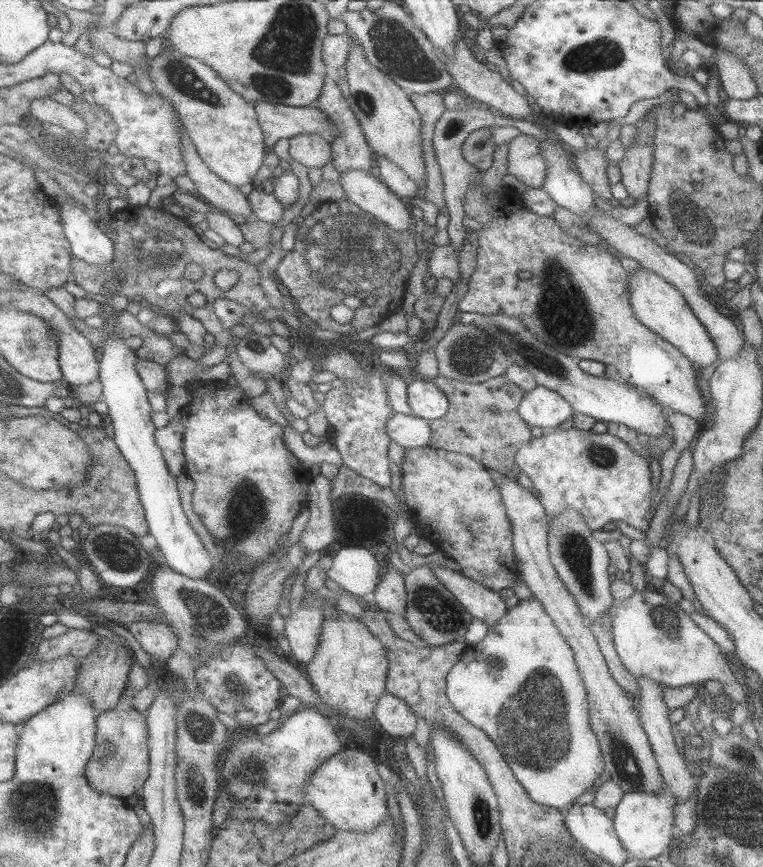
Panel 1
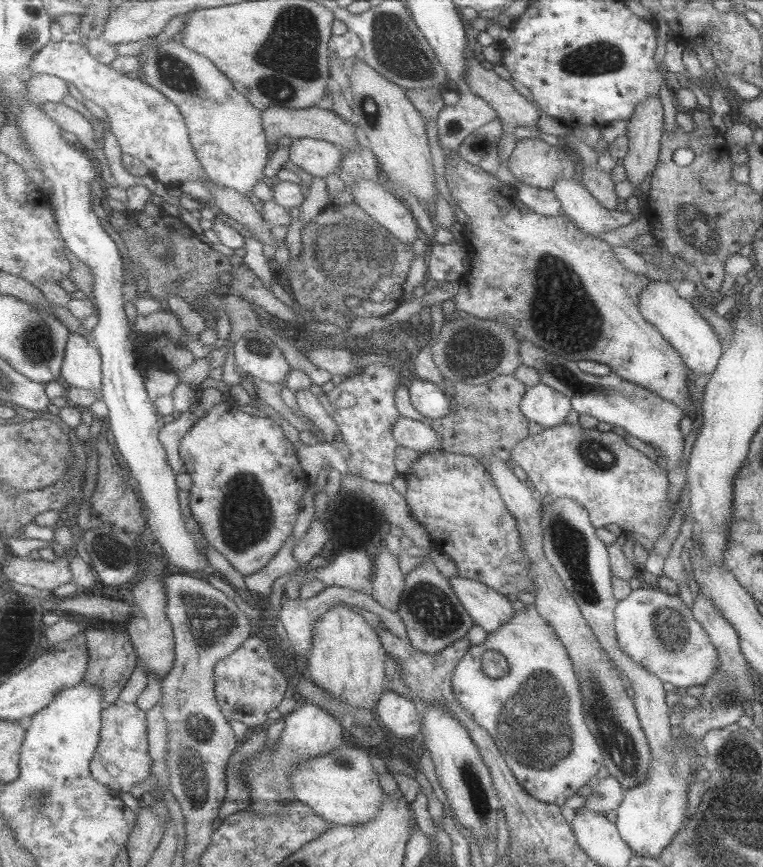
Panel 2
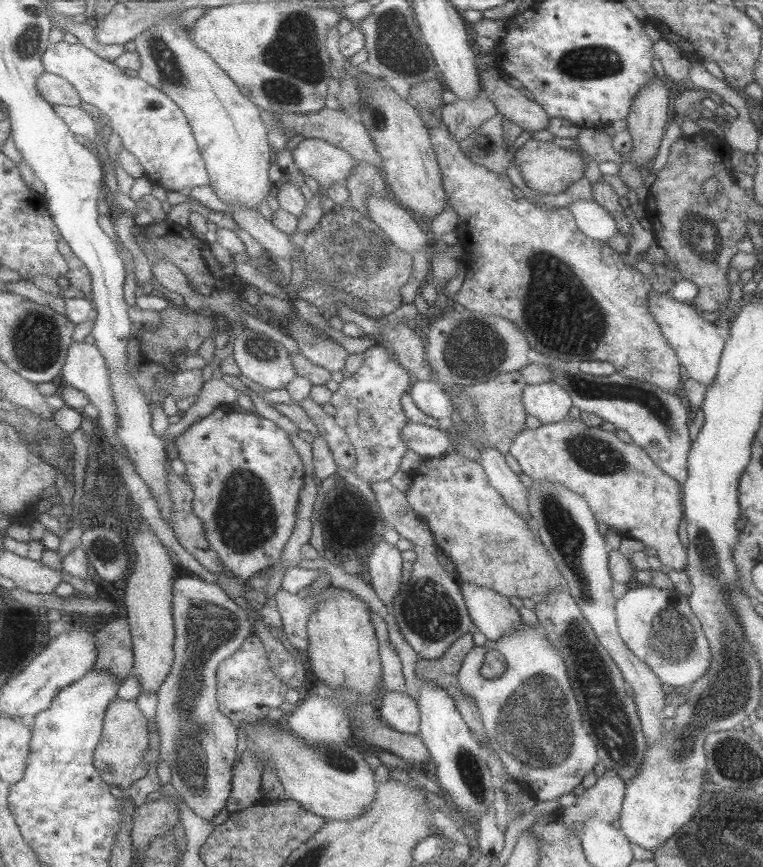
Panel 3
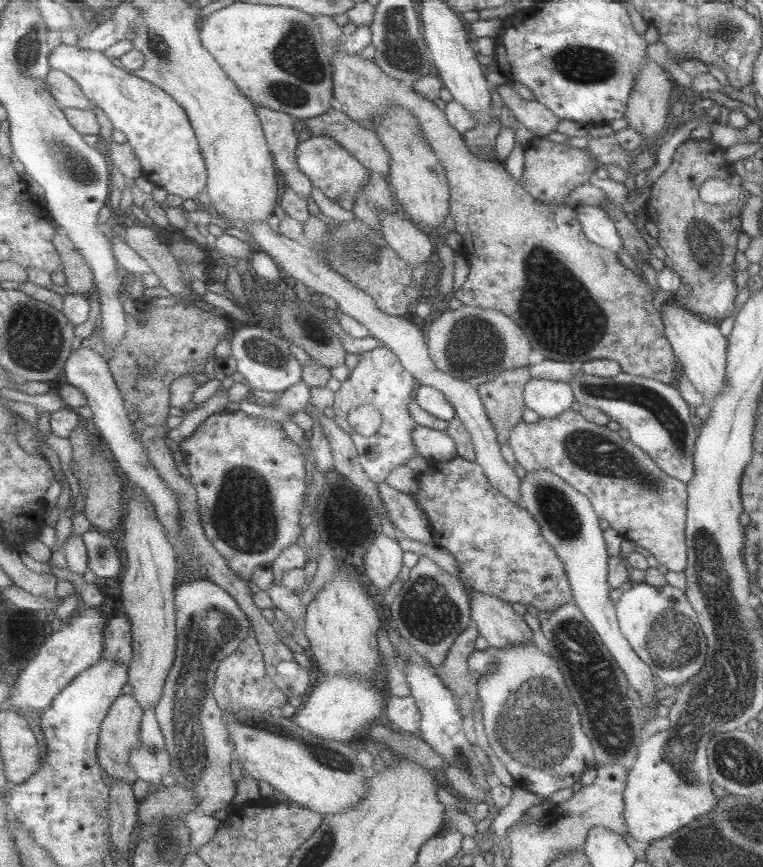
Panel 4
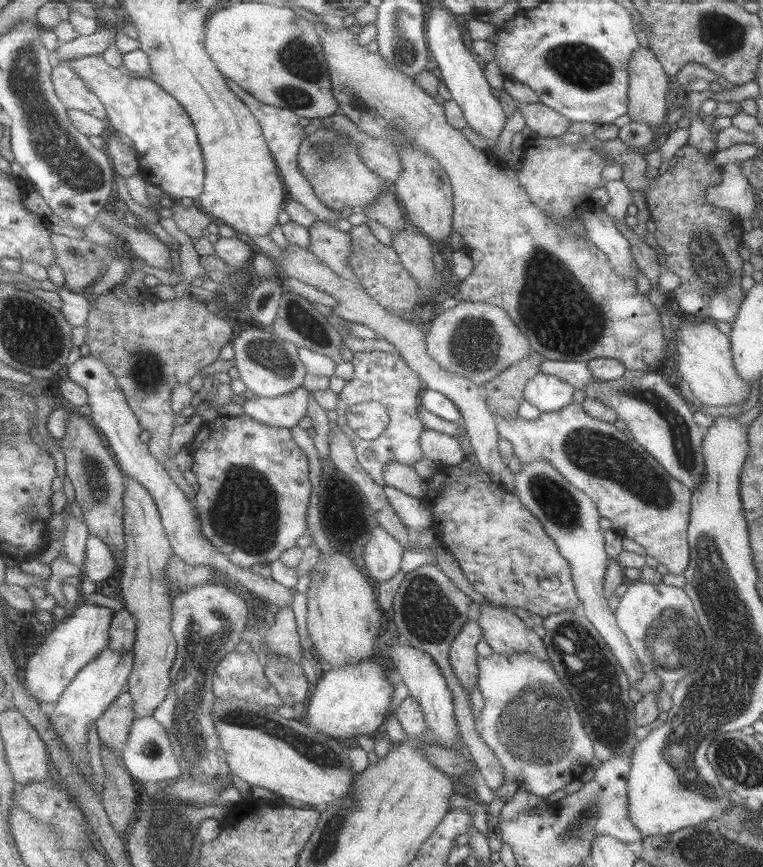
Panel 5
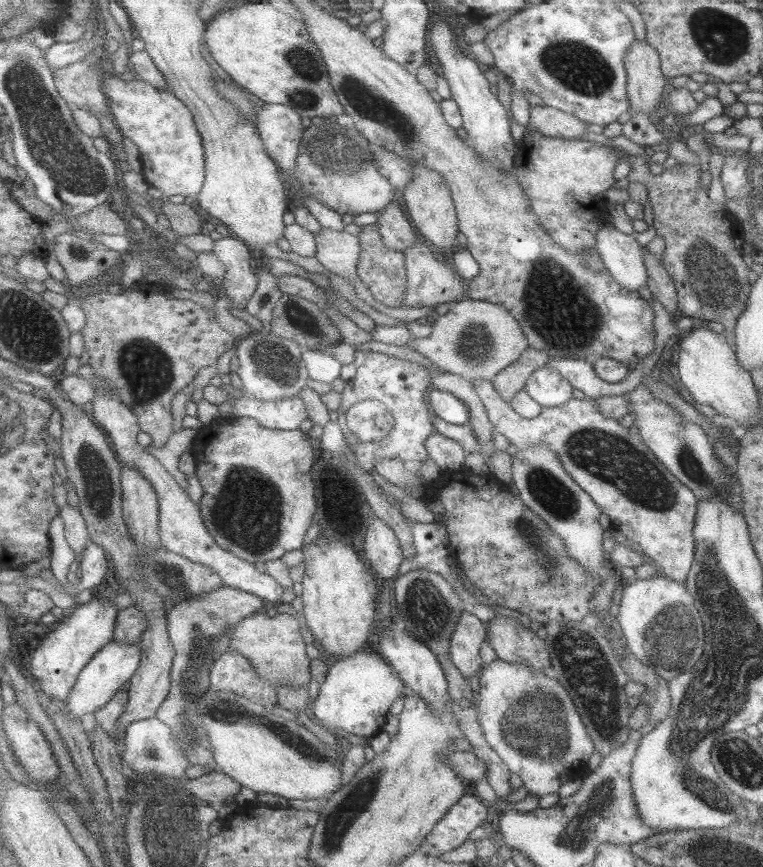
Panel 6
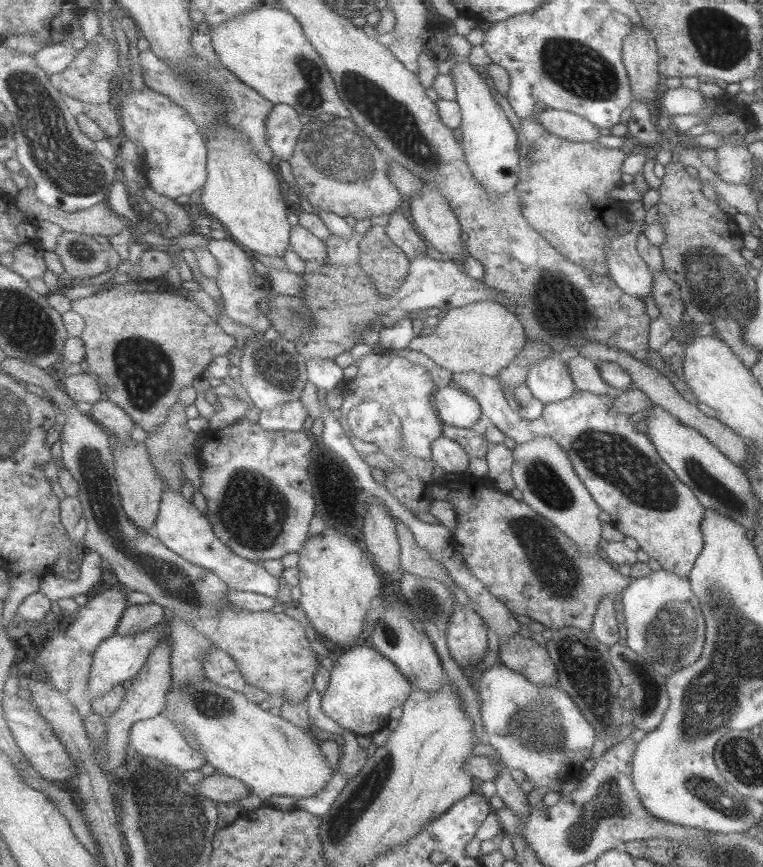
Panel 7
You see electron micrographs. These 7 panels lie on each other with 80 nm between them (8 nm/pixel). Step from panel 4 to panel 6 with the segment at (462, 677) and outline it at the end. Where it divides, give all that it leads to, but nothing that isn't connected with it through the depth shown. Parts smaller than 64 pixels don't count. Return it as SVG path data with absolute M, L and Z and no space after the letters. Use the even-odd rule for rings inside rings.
M463 612L455 627L455 635L451 639L450 654L453 663L467 681L481 672L481 667L484 667L479 650L481 644L488 640L488 634L485 624L477 616Z

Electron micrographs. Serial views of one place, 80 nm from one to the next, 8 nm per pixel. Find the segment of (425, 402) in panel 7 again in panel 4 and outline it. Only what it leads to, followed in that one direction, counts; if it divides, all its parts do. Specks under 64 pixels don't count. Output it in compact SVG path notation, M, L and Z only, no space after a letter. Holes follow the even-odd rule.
M383 346L359 354L359 363L335 393L335 420L351 436L358 448L364 471L378 485L388 479L393 469L403 466L407 460L420 454L412 435L417 421L413 419L412 409L409 408L409 403L415 399L416 390L420 386L421 382L404 367L395 352ZM363 405L374 406L383 415L383 424L373 436L359 434L349 422L349 414L353 408Z

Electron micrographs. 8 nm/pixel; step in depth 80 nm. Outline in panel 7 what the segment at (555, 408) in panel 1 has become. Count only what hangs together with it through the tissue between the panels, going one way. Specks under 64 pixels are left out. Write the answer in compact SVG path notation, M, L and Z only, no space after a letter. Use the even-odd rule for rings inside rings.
M556 353L533 366L526 383L545 404L567 400L575 392L566 357Z

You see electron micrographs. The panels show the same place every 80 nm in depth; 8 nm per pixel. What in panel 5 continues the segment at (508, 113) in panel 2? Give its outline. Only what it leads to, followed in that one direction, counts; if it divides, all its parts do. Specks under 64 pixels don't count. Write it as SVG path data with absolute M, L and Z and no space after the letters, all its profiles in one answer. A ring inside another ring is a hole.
M515 100L515 106L520 108L533 135L559 138L569 132L569 122L571 121L554 108L543 104L540 100L536 103Z

